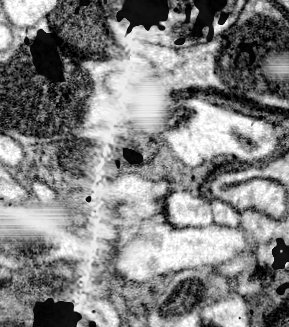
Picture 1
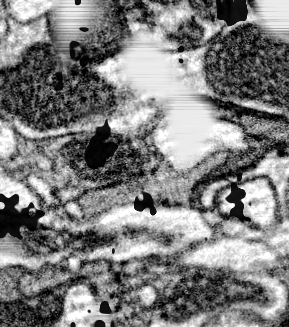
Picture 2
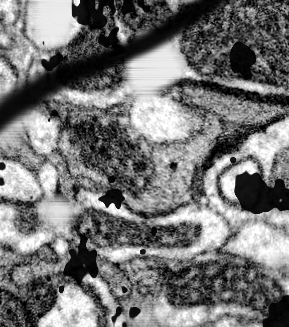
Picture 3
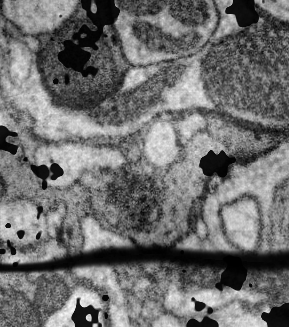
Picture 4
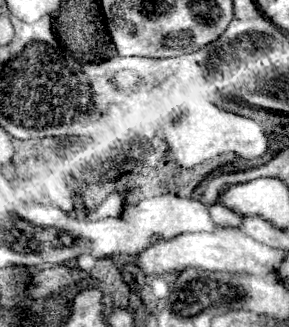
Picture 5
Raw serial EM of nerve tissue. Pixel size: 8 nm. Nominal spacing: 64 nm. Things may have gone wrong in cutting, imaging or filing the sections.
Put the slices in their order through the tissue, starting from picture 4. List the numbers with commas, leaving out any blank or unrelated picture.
4, 3, 2, 5, 1

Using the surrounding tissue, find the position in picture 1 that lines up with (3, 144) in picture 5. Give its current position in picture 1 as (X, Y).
(9, 147)

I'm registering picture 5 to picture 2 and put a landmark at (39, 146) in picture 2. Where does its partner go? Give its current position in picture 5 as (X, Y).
(30, 144)

